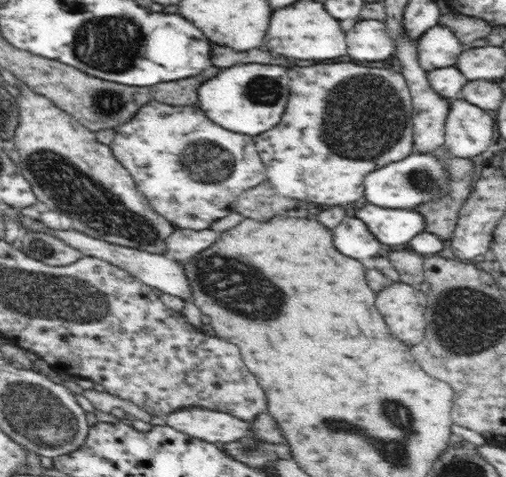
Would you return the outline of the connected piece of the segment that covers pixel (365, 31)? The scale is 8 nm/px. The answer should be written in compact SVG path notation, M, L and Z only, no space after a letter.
M361 20L347 31L347 55L355 61L383 61L394 55L394 43L383 21Z

